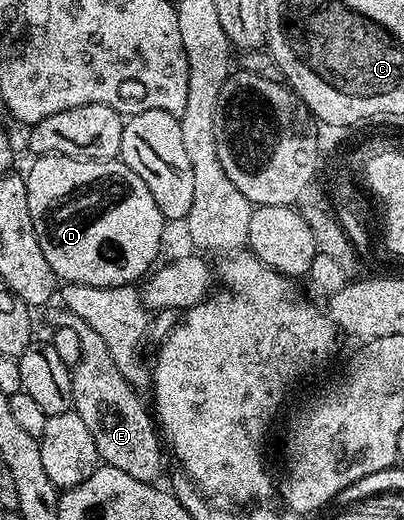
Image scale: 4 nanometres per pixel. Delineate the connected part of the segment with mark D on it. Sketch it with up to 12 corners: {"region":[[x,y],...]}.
{"region":[[118,159],[24,175],[63,284],[128,287],[168,221]]}

